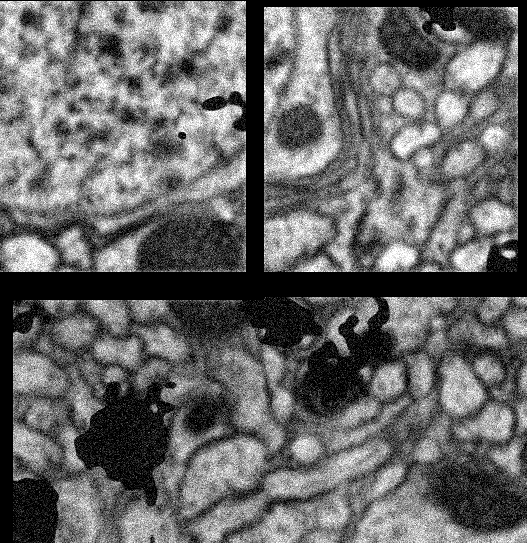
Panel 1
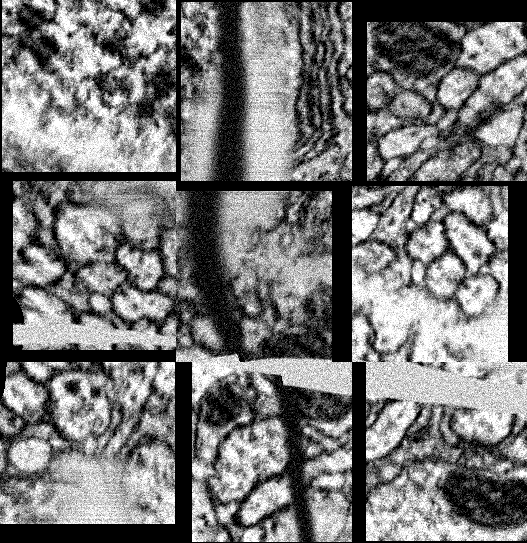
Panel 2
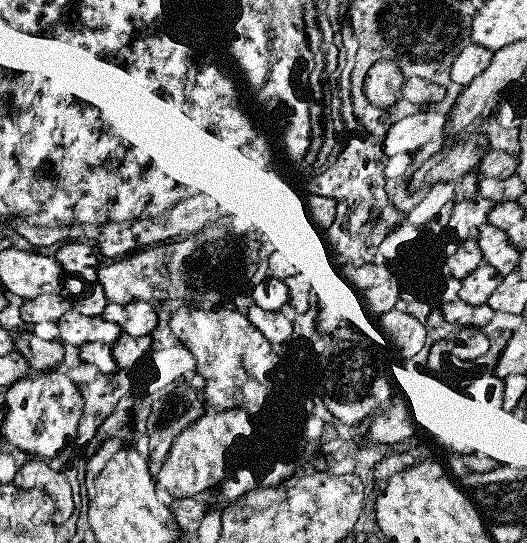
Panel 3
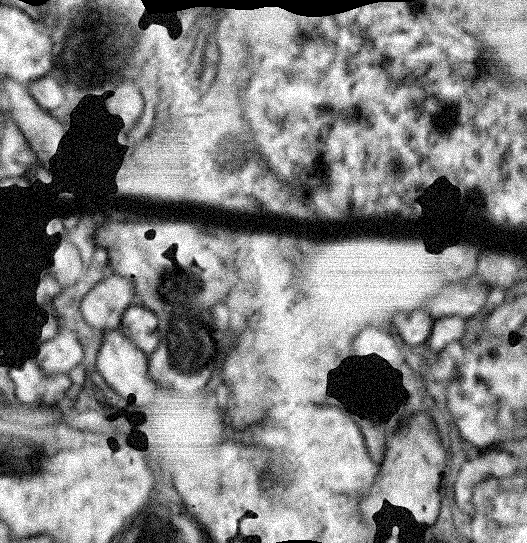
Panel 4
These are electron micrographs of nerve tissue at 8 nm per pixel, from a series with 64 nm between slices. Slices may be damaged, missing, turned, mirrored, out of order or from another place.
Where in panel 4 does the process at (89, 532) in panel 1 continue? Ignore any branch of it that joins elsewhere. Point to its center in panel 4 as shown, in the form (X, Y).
(494, 463)

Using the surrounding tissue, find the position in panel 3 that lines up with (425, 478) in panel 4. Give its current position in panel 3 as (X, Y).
(103, 488)

